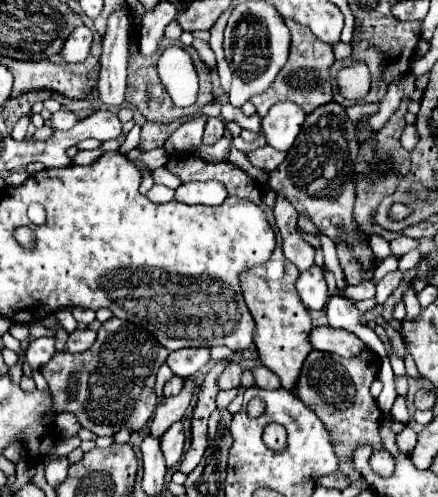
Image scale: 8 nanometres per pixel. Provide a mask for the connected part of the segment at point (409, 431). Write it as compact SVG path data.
M405 426L403 432L397 436L397 446L409 454L413 448L415 448L415 442L417 442L417 432L411 428L411 426Z

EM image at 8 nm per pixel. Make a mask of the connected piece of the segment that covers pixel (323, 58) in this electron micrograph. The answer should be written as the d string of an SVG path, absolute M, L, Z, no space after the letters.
M285 20L285 24L291 30L291 54L289 54L289 60L283 66L283 70L277 74L277 80L269 86L269 90L263 92L261 96L253 98L253 104L255 104L259 116L265 116L273 104L285 102L285 100L299 104L303 108L303 112L307 112L307 114L311 114L315 108L329 104L333 100L333 88L331 88L331 76L329 76L329 68L335 62L333 50L329 48L329 44L317 40L309 32L309 28L299 26L293 20Z

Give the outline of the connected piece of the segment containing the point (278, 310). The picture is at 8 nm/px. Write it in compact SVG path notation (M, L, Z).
M277 238L277 246L265 264L247 268L239 274L243 298L247 302L247 308L253 320L257 320L255 344L257 344L259 358L263 366L273 370L281 378L281 384L287 390L293 390L299 370L303 366L303 360L313 350L313 346L309 344L309 332L313 328L311 316L297 296L297 290L295 290L297 278L299 278L297 266L285 260L281 252L281 238Z

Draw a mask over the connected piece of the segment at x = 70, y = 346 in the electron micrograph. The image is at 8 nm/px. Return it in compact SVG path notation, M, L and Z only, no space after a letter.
M85 328L85 330L73 330L69 334L69 340L67 340L67 346L65 350L69 352L85 352L91 348L91 344L95 342L95 330L91 328Z

